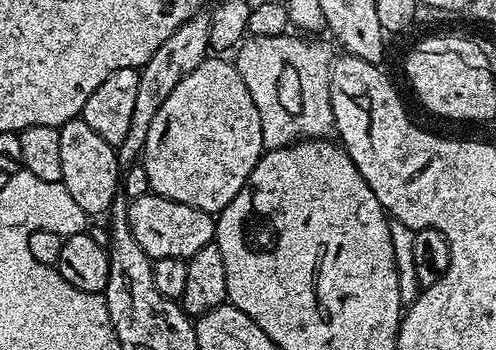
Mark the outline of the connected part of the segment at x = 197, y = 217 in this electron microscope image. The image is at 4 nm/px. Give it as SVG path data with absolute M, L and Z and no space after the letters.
M152 194L129 200L129 221L135 242L143 246L150 260L159 258L183 258L188 260L203 246L214 243L215 220L210 213L195 210L195 206L183 206L183 202L168 200Z

